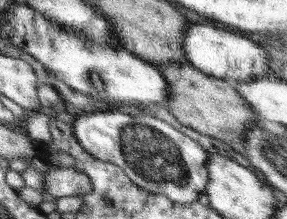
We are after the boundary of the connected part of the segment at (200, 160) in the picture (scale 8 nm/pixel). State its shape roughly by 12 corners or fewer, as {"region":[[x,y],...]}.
{"region":[[154,115],[73,117],[77,141],[149,193],[193,203],[208,153]]}

